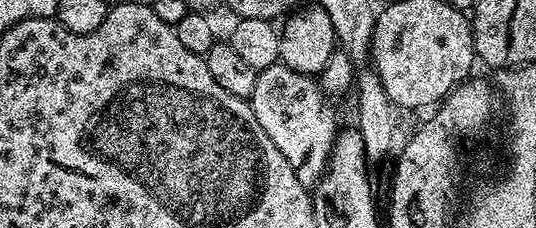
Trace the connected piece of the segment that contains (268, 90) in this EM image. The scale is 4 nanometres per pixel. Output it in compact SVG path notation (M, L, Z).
M284 63L273 64L258 74L256 90L250 95L250 109L256 114L256 122L264 126L264 134L276 142L276 150L288 158L288 166L307 186L317 185L326 170L334 138L340 131L338 120L326 105L327 93L313 75L298 73Z

